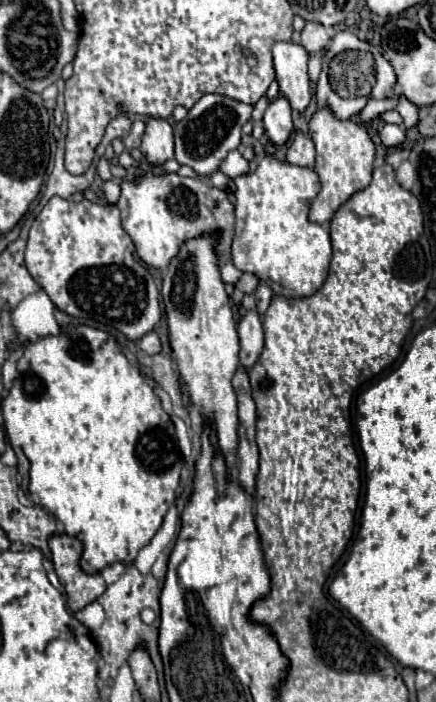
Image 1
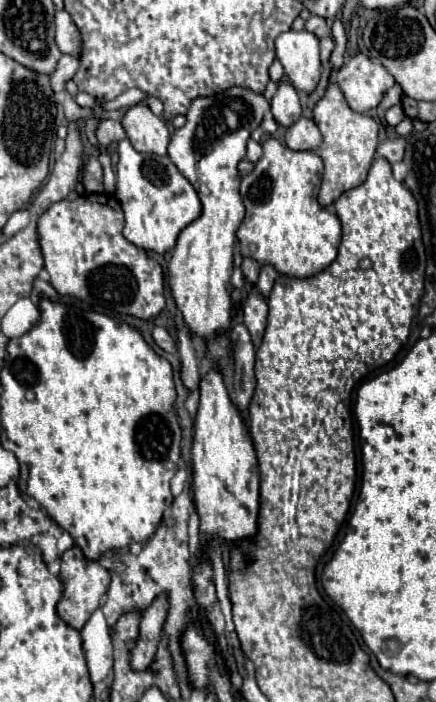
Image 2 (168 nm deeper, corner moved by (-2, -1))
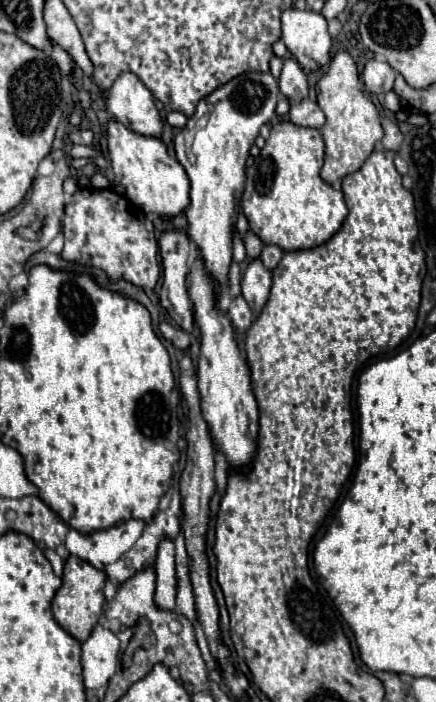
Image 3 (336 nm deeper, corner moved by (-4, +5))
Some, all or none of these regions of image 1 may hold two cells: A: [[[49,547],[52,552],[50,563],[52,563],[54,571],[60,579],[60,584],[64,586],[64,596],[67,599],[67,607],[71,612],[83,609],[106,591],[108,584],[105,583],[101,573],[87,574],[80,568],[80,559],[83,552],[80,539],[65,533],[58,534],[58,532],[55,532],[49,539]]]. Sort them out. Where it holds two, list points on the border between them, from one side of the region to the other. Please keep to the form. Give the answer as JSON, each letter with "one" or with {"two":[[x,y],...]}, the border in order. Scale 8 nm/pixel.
{"A":"one"}

